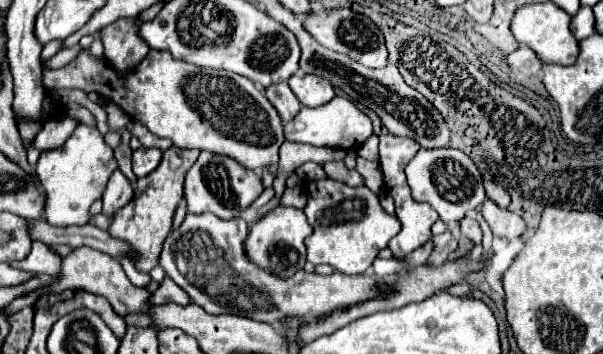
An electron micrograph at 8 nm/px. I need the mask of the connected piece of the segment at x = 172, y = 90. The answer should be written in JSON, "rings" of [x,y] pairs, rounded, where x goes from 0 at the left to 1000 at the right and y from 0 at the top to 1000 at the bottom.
{"rings":[[[149,141],[129,147],[129,158],[96,198],[73,198],[73,249],[129,249],[139,260],[159,260],[172,271],[179,288],[196,294],[219,339],[235,345],[252,379],[265,390],[285,395],[295,418],[328,418],[328,424],[348,424],[358,435],[375,435],[391,446],[408,475],[434,475],[441,463],[461,463],[461,412],[471,401],[471,367],[464,350],[464,328],[454,311],[454,299],[444,288],[444,277],[421,249],[421,237],[395,215],[388,203],[375,198],[355,198],[355,192],[328,192],[312,175],[299,175],[285,164],[275,141],[249,141],[239,175],[219,198],[219,209],[192,209],[179,186],[176,164],[156,164]]]}

